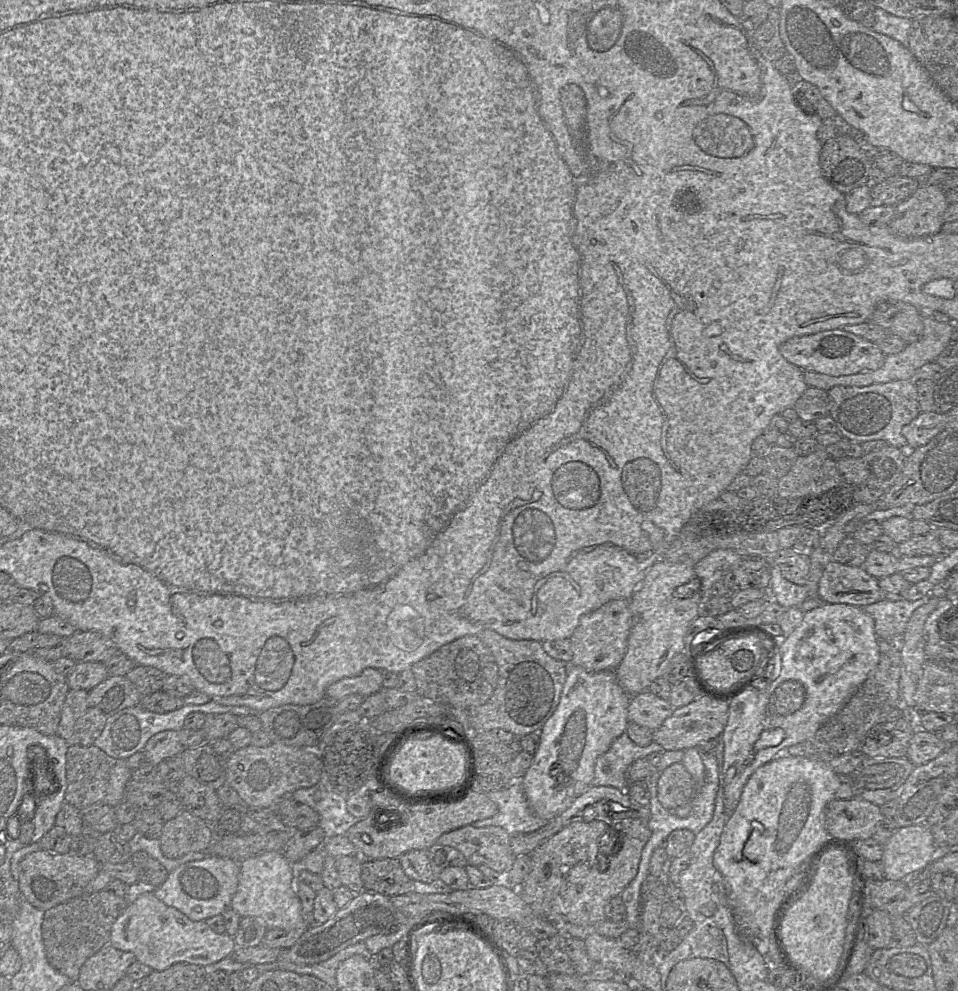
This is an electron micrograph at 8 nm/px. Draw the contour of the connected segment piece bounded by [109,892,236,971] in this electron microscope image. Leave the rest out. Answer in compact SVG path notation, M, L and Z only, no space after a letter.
M153 892L139 896L112 921L109 944L118 950L133 953L136 961L152 971L163 971L176 963L210 967L230 957L236 948L232 936L216 933L205 921L190 920L177 909L161 902Z

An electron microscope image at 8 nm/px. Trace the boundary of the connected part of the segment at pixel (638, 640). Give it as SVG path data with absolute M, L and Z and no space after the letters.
M664 560L657 561L647 572L641 584L629 599L631 629L628 636L627 651L615 669L616 680L630 697L648 690L650 684L662 677L671 659L684 652L684 638L691 622L699 616L701 605L701 583L694 566L676 564Z

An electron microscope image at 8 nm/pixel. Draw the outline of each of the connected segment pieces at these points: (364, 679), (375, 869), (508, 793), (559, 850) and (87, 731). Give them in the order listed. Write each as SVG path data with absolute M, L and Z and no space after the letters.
M366 668L360 674L340 679L326 689L326 697L341 700L351 694L372 695L382 689L382 672Z
M363 859L361 879L364 890L389 897L413 891L413 880L405 874L399 859Z
M521 782L487 794L497 804L498 811L492 817L472 823L475 827L499 826L513 835L536 831L548 822L534 814Z
M596 807L594 811L595 820L570 823L530 853L532 869L517 890L534 915L552 924L591 925L606 920L605 906L624 891L638 872L642 850L651 837L648 820L632 817L611 820L609 812Z
M109 676L90 690L71 690L61 710L56 735L69 746L91 746L101 735L108 719L123 709L140 706L143 695L126 676Z

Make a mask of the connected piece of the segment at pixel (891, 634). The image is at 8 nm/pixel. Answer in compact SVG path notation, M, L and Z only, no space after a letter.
M930 593L926 597L915 601L890 601L884 598L862 608L870 615L875 624L875 633L879 640L891 641L899 649L899 640L913 612L929 601Z

